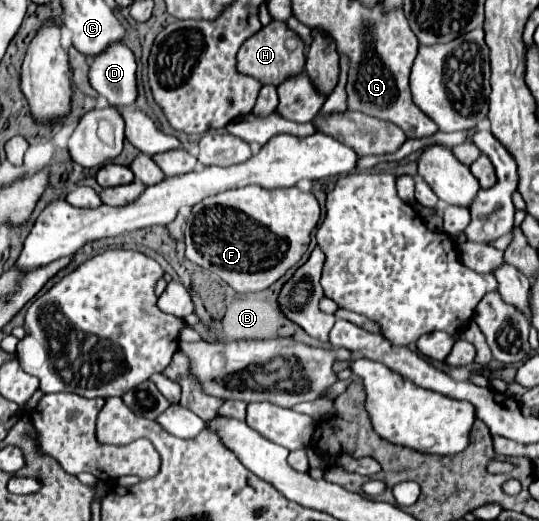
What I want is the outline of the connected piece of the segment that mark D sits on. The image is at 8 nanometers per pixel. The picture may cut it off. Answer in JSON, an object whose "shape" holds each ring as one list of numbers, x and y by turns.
{"shape":[[112,43,102,55,90,61,90,85,98,91,98,95,106,97,106,101,118,109,128,109,136,99,136,61,134,53,124,43]]}

